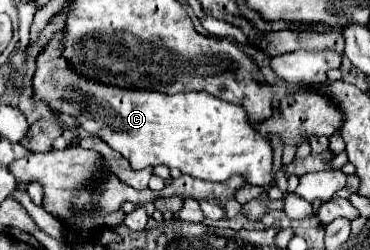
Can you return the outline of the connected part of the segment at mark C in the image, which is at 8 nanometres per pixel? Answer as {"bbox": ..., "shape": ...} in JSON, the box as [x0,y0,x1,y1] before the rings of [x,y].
{"bbox":[33,31,273,185],"shape":[[[57,31],[37,57],[37,71],[33,75],[35,103],[75,117],[81,129],[101,137],[129,159],[133,169],[167,165],[205,181],[227,181],[231,175],[243,175],[251,185],[269,183],[273,149],[267,139],[255,133],[253,125],[247,125],[247,113],[239,105],[219,101],[209,93],[165,95],[103,85],[75,71],[63,57],[63,41],[65,33]]]}

